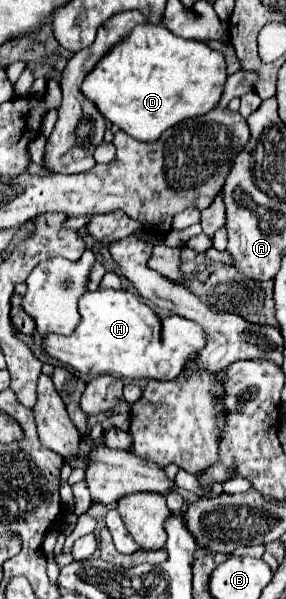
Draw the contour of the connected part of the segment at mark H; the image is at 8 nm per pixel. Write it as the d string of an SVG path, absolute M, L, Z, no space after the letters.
M98 289L82 295L80 315L82 321L72 335L46 335L42 339L42 349L52 359L74 367L78 373L108 373L124 379L176 379L192 351L200 353L206 345L202 327L178 315L162 319L160 339L160 317L138 295L124 289Z

